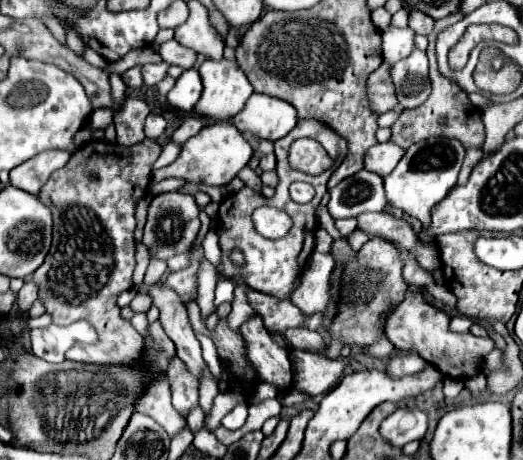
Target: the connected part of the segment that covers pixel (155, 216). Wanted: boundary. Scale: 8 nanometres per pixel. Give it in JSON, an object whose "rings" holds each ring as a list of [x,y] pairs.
{"rings":[[[163,192],[153,196],[147,212],[147,224],[143,234],[143,244],[149,248],[149,256],[169,260],[171,256],[183,254],[191,248],[201,228],[199,206],[191,194],[183,192]]]}

